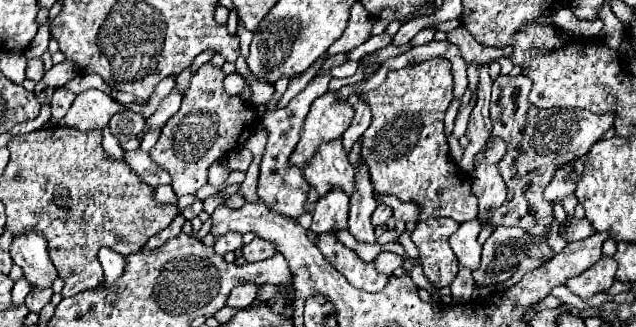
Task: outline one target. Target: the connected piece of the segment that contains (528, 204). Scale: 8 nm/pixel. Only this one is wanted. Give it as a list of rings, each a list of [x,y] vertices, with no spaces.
[[[499,75],[493,81],[493,93],[491,93],[491,137],[499,137],[507,145],[507,153],[503,155],[503,161],[499,161],[499,173],[503,181],[507,183],[507,201],[489,217],[489,223],[493,227],[497,225],[515,225],[525,229],[529,235],[533,235],[533,241],[529,245],[531,257],[543,257],[549,255],[547,241],[539,241],[543,237],[545,227],[553,221],[553,205],[543,199],[543,189],[551,181],[555,169],[563,167],[567,161],[585,155],[595,141],[603,137],[605,131],[613,127],[615,115],[613,113],[603,113],[603,115],[593,115],[591,111],[576,109],[537,109],[535,105],[529,103],[529,91],[531,91],[531,79],[527,77],[511,77],[511,75]]]

